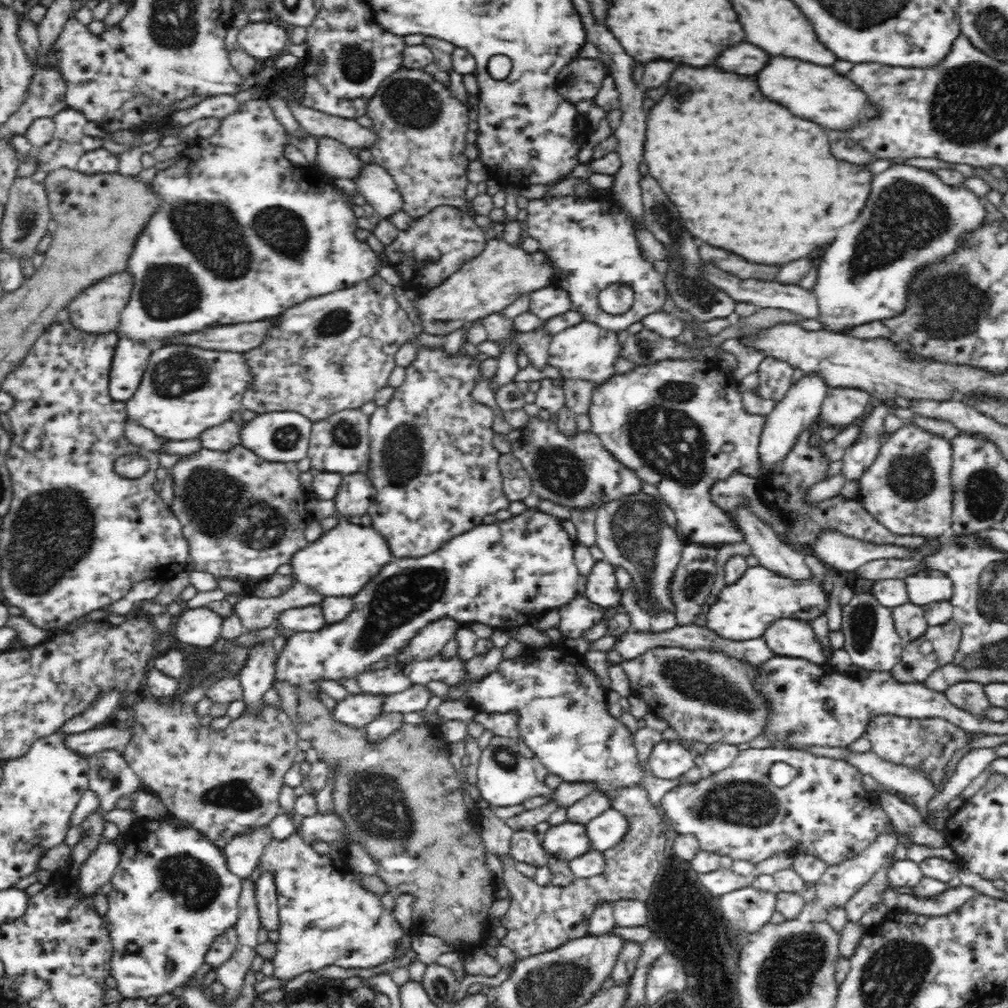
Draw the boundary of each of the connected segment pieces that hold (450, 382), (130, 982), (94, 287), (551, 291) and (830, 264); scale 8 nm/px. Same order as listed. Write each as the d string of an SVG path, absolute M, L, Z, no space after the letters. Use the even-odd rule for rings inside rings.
M418 346L416 359L405 368L403 384L388 404L377 407L370 416L368 476L377 493L367 513L372 528L384 536L393 557L432 552L452 536L482 523L486 514L508 508L510 500L502 490L498 469L500 453L492 445L494 413L470 397L470 390L480 380L478 362L468 355L447 356L442 349Z
M168 817L158 819L141 818L135 823L122 837L125 842L122 858L114 869L109 882L112 882L112 890L107 894L109 909L103 915L104 925L108 929L110 940L112 941L111 956L111 972L110 974L117 980L117 987L124 993L124 997L128 998L148 998L150 995L159 996L165 992L170 993L176 986L181 986L193 976L196 970L200 970L200 965L204 963L204 959L208 949L213 943L215 936L224 934L226 930L235 926L239 918L238 901L241 895L241 878L232 872L228 867L228 857L226 856L225 847L212 841L210 837L202 832L188 826L176 826ZM129 942L136 942L140 948L135 953L130 953L125 949Z
M123 271L97 281L96 284L88 285L67 304L68 320L74 328L93 335L117 332L121 322L121 312L129 299L128 288L129 278L123 274Z
M554 285L531 292L528 311L542 320L562 314L570 308L567 292Z
M893 163L885 171L873 176L871 186L868 206L864 208L862 216L858 216L858 220L852 222L848 228L840 230L838 238L828 246L818 266L818 282L813 289L820 299L822 311L818 320L830 329L847 332L846 325L880 319L900 310L904 302L904 284L908 272L918 262L928 262L950 252L959 232L975 227L986 216L979 197L971 190L946 184L928 170L918 167Z

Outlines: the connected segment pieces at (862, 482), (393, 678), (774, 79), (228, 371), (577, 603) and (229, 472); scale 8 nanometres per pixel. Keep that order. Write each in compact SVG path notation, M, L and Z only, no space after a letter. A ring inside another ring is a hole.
M904 421L900 428L884 436L878 454L860 476L857 476L858 494L855 498L878 524L887 528L892 534L938 536L952 531L954 487L952 487L951 472L951 441L914 421Z
M395 663L385 668L355 672L353 678L358 681L358 686L364 693L396 694L413 688L412 682L401 671L400 665Z
M770 54L764 66L760 68L760 72L756 72L754 76L756 76L758 90L766 98L786 106L788 110L792 110L792 114L828 124L838 130L848 128L854 120L872 112L865 103L865 95L860 88L830 66L822 66L816 62L792 58L792 56Z
M182 344L163 345L151 352L140 384L125 400L127 416L134 422L149 428L156 436L170 440L194 439L197 434L221 420L230 419L234 410L240 410L241 389L248 380L247 368L239 353L202 349Z
M574 594L570 602L562 604L558 608L560 613L560 623L564 628L571 632L574 629L583 628L584 626L594 626L600 623L602 612L596 604L584 596L584 594Z
M240 444L227 449L202 447L181 456L170 470L173 499L169 507L180 523L194 569L210 572L218 582L232 576L265 580L275 574L278 566L288 564L292 550L306 545L302 532L306 520L312 518L308 516L308 492L300 486L299 472L296 463L261 459Z

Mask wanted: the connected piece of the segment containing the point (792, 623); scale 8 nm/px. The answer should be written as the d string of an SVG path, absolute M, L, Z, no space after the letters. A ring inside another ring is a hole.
M793 617L774 620L764 638L776 654L805 658L812 664L827 663L826 647L810 621Z

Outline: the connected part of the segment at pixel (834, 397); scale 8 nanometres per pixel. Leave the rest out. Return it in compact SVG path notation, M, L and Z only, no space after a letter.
M828 388L820 405L819 423L829 426L850 425L864 414L870 397L868 392L858 389Z

